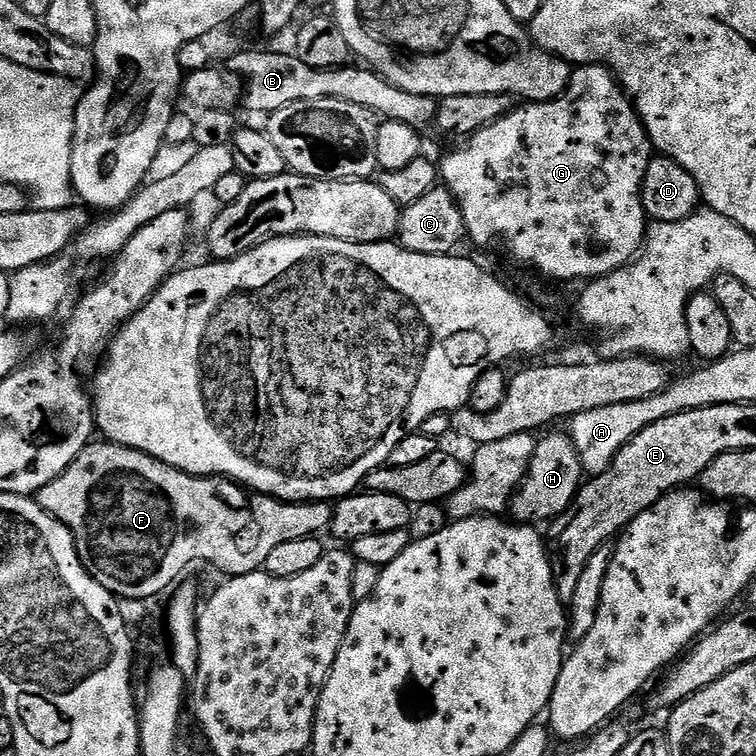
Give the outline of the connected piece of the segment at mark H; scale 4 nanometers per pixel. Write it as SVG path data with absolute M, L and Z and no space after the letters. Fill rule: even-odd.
M564 431L541 437L536 443L527 475L510 501L511 515L519 523L542 524L544 520L553 521L566 509L571 508L573 498L583 482L584 471L571 435Z

